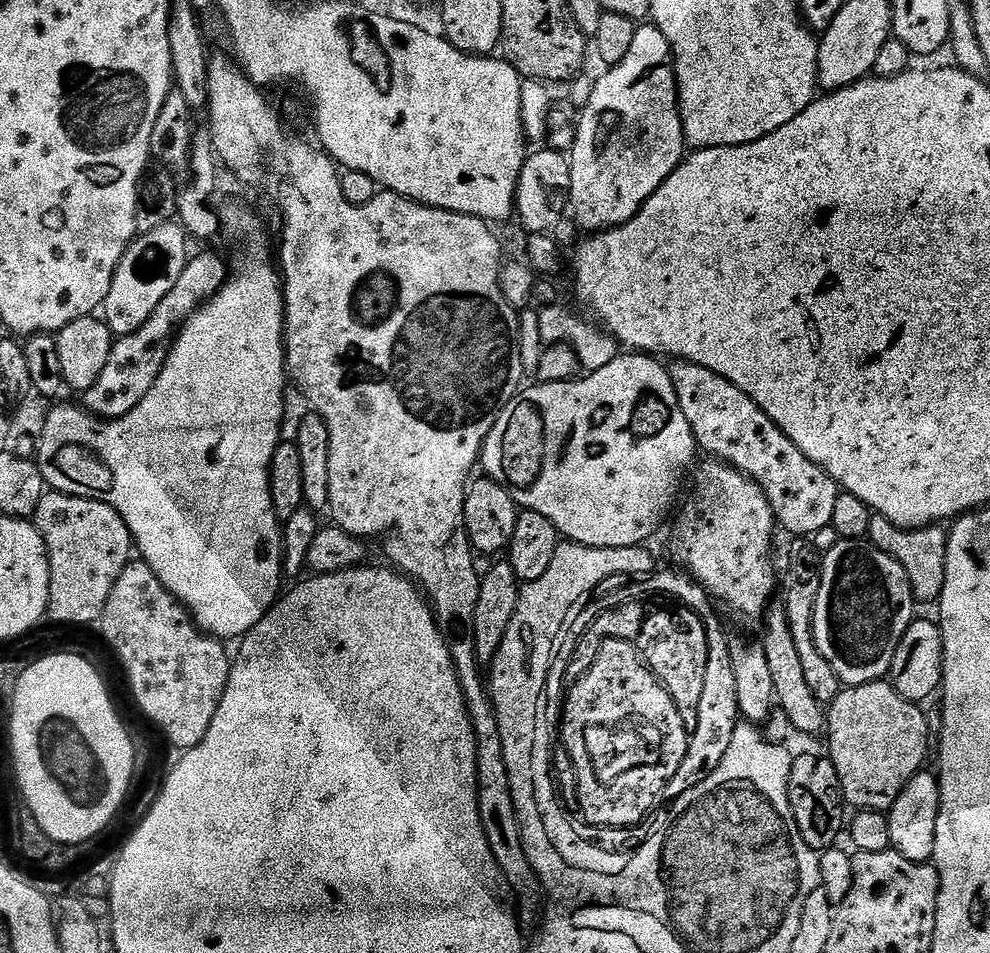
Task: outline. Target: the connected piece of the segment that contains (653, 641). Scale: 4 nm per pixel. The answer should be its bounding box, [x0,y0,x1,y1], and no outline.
[638,606,708,728]

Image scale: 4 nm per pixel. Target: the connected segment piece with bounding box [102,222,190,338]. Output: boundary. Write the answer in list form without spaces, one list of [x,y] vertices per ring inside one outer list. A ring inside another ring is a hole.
[[[178,222],[153,223],[149,232],[141,231],[126,250],[122,262],[112,279],[110,294],[106,294],[102,305],[102,319],[108,325],[113,337],[134,334],[150,314],[158,307],[158,302],[166,298],[166,293],[178,283],[182,270],[186,270],[190,259],[188,244],[190,237]]]

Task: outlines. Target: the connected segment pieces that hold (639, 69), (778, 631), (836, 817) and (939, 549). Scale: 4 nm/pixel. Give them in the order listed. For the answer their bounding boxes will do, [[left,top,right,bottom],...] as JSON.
[[570,22,686,234],[762,602,826,736],[788,754,846,850],[867,515,949,605]]

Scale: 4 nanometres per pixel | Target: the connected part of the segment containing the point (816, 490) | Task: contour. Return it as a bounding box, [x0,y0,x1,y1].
[671,360,842,538]

